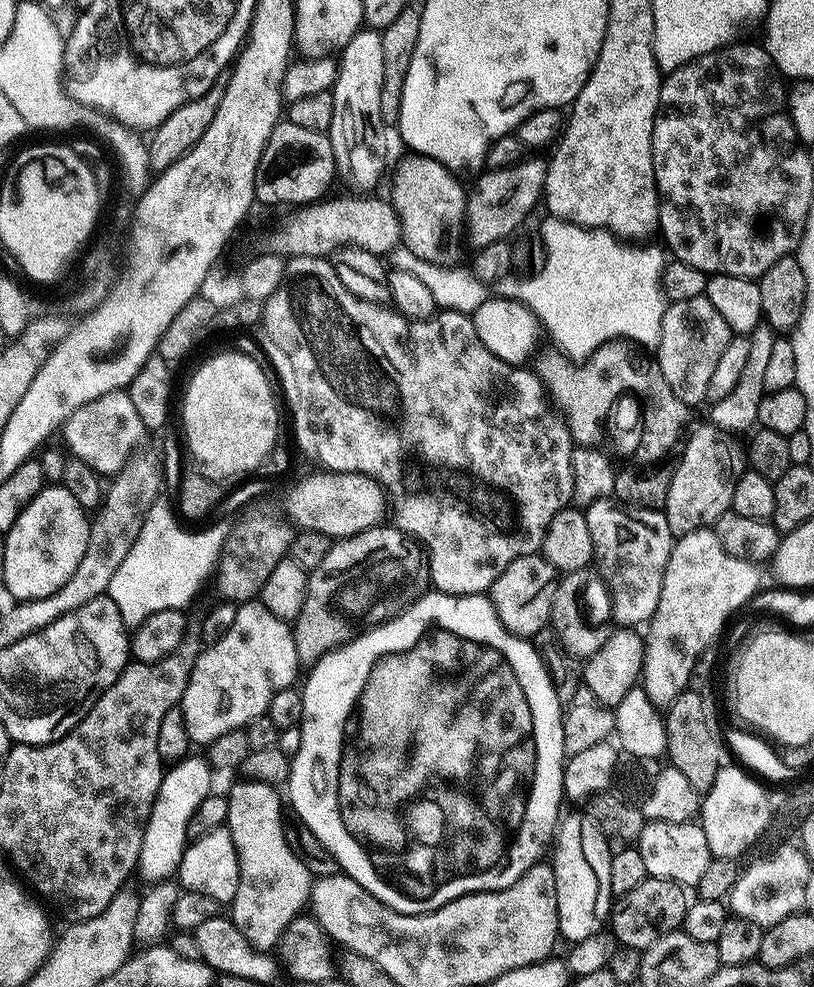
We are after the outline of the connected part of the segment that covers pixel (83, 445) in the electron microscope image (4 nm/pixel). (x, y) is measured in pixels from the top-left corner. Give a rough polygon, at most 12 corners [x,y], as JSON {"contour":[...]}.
{"contour":[[127,391],[68,415],[67,451],[115,474],[146,434]]}

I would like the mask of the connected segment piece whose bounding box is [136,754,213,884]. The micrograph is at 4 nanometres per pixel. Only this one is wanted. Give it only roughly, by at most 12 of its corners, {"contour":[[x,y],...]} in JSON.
{"contour":[[195,754],[165,771],[136,871],[146,884],[177,873],[190,818],[211,795]]}

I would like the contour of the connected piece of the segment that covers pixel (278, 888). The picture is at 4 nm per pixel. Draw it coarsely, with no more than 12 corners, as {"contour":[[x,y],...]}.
{"contour":[[271,784],[226,792],[238,854],[230,918],[271,953],[305,911],[313,873],[284,837]]}

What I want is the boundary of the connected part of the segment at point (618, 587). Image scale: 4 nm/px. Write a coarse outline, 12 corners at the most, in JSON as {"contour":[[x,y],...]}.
{"contour":[[587,505],[615,623],[647,625],[674,543],[663,511]]}

